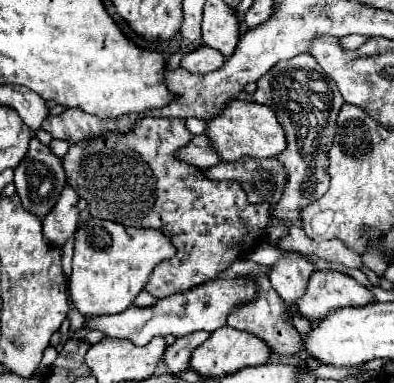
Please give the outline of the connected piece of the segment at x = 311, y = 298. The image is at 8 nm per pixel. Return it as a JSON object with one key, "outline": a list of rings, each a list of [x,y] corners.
{"outline":[[[315,271],[311,277],[309,277],[309,287],[305,291],[305,295],[301,299],[297,299],[297,311],[299,315],[303,315],[305,319],[309,321],[317,321],[317,319],[325,319],[325,315],[329,311],[333,311],[335,307],[361,307],[361,305],[367,305],[371,303],[373,299],[373,293],[359,285],[353,277],[345,275],[345,273],[339,273],[339,271]]]}

